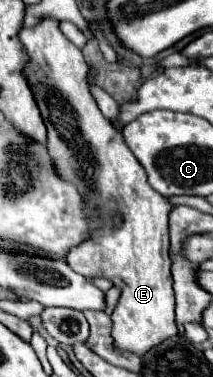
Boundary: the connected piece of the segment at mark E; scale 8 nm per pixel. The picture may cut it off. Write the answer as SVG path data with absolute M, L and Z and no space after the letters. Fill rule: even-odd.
M46 19L42 27L22 29L18 35L20 43L26 49L28 61L24 67L24 77L34 93L34 101L42 113L44 125L48 129L48 153L52 157L54 169L60 179L72 183L82 197L86 197L86 213L88 213L88 237L80 245L72 247L66 255L66 261L74 271L84 275L86 279L104 277L112 281L114 287L120 289L118 305L112 313L112 337L114 347L120 351L134 353L144 357L150 349L158 347L162 341L176 337L178 327L174 319L174 291L172 291L172 273L170 273L170 235L168 235L168 213L172 211L172 203L158 195L146 179L142 165L134 159L132 151L122 139L122 133L114 129L114 125L98 111L94 97L88 91L88 65L82 57L82 51L72 45L58 29L58 21ZM114 215L120 215L120 223L114 221Z

